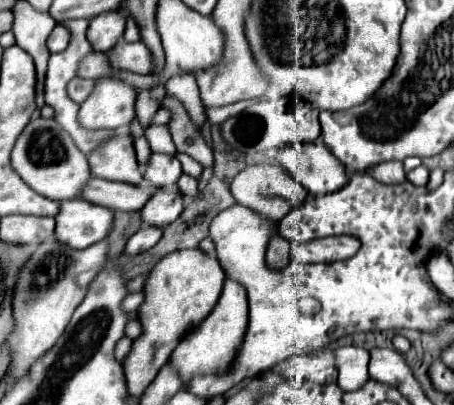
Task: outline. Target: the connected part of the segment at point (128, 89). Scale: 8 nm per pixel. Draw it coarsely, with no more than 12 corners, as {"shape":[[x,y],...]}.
{"shape":[[100,77],[80,105],[86,129],[118,129],[136,119],[134,89]]}

